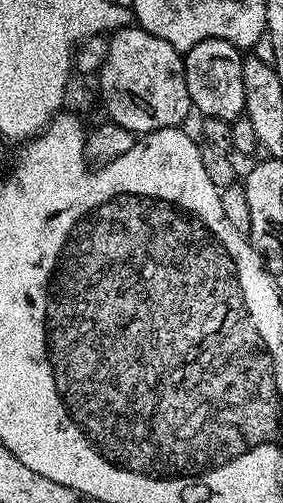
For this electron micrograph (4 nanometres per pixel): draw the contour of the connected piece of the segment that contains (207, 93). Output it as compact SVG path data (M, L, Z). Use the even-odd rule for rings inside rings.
M211 38L191 46L189 52L184 53L185 81L189 103L194 109L201 111L202 117L223 118L230 122L237 120L245 110L245 95L243 94L243 52L231 42L223 42L219 38Z

